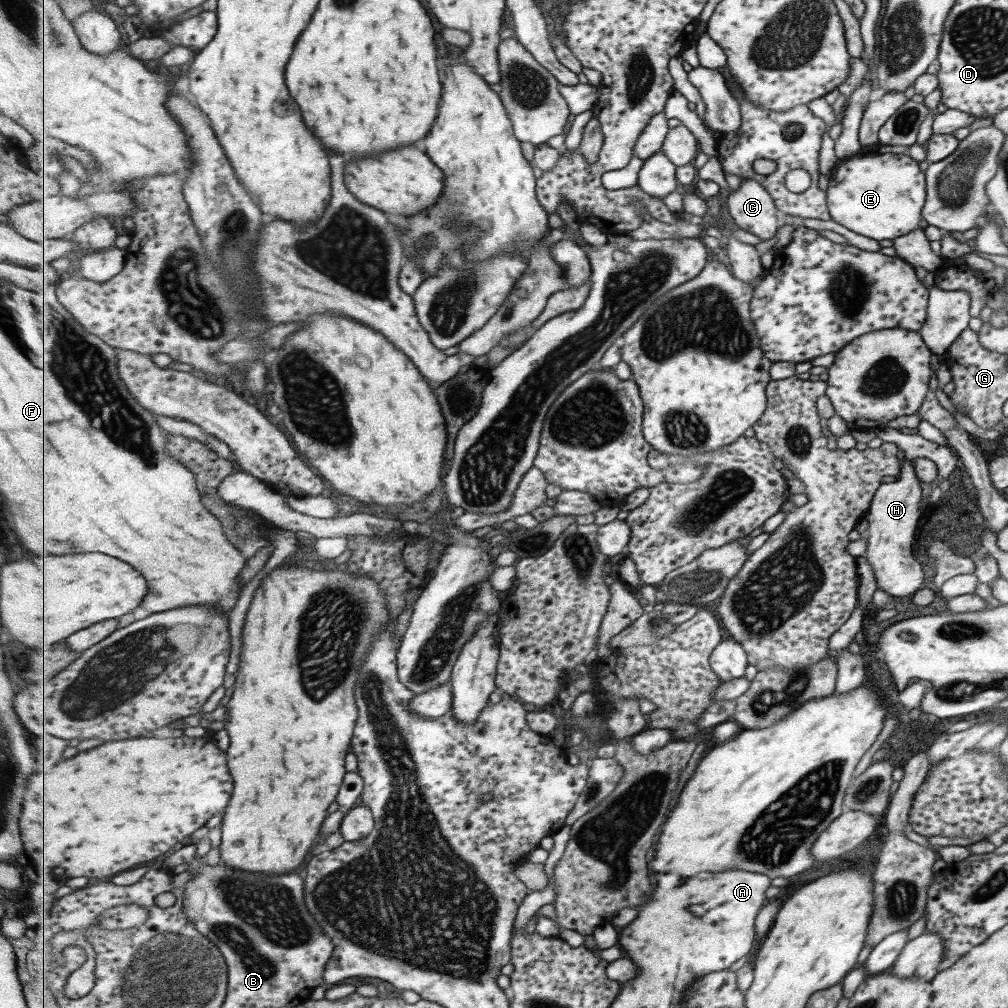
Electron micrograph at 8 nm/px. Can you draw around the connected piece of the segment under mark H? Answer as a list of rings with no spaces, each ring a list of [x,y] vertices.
[[[901,460],[896,481],[884,479],[872,496],[865,514],[868,522],[865,556],[875,575],[876,586],[890,596],[913,595],[921,589],[923,571],[911,555],[911,540],[920,516],[921,486],[913,472],[912,462]]]

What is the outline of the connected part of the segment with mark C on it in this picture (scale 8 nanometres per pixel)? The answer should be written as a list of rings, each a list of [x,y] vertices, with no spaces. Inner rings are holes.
[[[743,179],[738,189],[730,190],[725,195],[725,207],[741,229],[769,240],[783,225],[780,208],[777,208],[768,188],[758,180]]]

